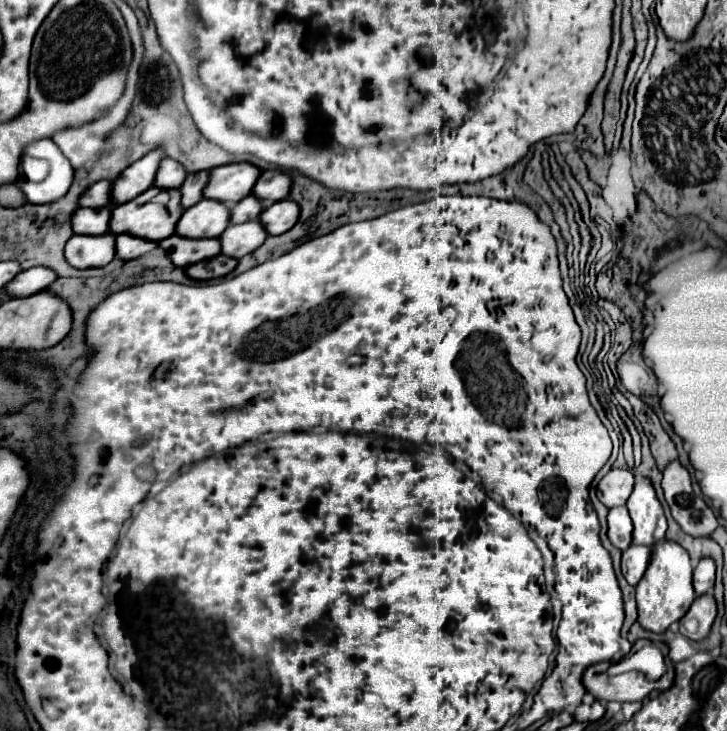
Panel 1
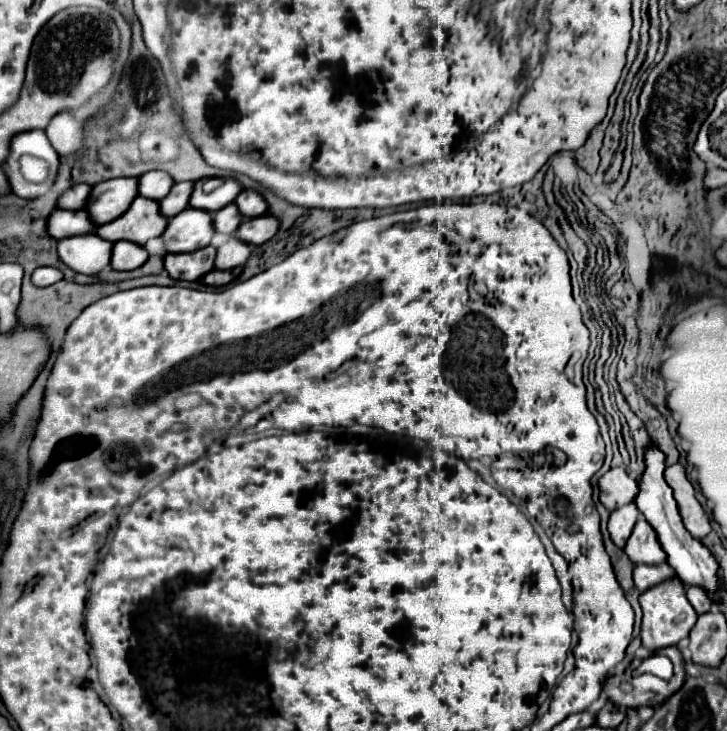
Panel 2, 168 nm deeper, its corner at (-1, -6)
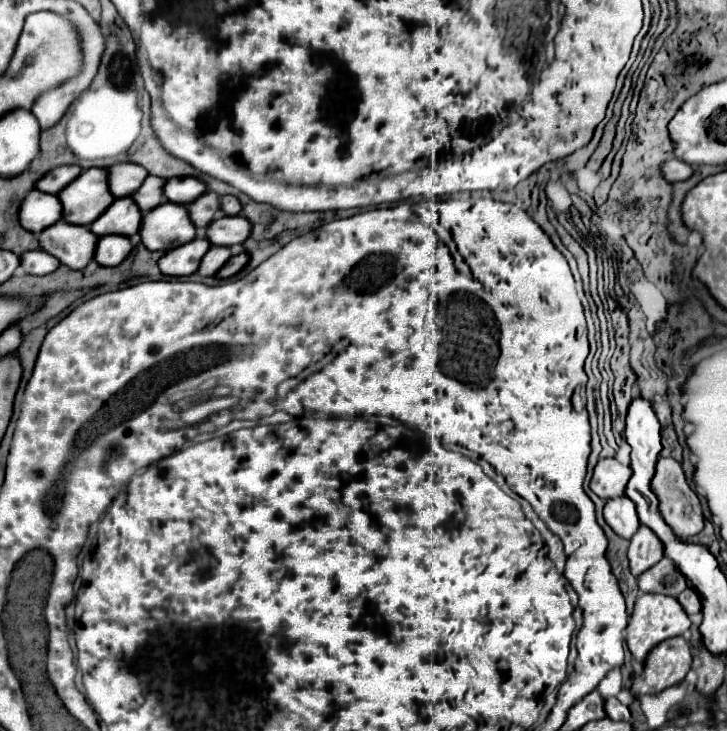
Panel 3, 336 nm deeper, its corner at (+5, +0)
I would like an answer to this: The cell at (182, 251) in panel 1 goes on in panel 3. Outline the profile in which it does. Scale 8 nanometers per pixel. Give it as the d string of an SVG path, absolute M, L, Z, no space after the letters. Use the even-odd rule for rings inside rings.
M194 239L186 245L180 245L176 249L170 249L166 251L160 261L158 261L158 267L164 275L170 275L170 277L186 277L186 275L192 275L202 257L206 255L206 251L210 249L210 241L206 239Z

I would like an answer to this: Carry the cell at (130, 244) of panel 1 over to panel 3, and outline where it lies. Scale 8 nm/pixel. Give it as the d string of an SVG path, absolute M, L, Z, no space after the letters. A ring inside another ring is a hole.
M100 237L98 245L96 245L94 259L100 265L116 267L130 255L132 249L134 249L134 245L128 237Z

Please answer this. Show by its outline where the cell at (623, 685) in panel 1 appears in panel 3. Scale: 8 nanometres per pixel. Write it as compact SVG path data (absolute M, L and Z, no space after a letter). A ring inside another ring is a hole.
M672 637L666 639L662 643L658 643L650 653L648 653L648 661L644 663L644 669L640 675L632 675L632 683L630 683L630 693L634 697L642 697L646 693L660 693L666 687L672 687L676 683L680 683L686 673L692 667L692 653L690 653L690 645L682 639L682 637Z

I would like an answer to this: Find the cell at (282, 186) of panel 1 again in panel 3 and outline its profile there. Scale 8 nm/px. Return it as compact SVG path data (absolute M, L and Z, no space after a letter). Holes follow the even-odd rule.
M224 195L224 197L222 197L222 211L224 211L226 215L238 215L238 213L242 211L242 205L240 205L238 197L234 197L234 195Z

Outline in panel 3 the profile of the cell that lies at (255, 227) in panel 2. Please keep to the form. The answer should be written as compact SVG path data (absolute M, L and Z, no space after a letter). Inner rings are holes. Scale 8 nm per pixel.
M234 215L234 217L220 217L212 221L208 227L208 241L212 245L238 245L244 243L250 235L250 221L246 217Z

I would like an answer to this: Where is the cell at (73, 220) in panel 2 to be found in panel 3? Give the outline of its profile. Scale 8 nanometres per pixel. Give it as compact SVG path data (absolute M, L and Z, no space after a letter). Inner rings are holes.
M34 189L30 197L24 199L20 207L20 223L26 225L30 233L40 233L42 229L58 223L62 219L62 203L58 197Z

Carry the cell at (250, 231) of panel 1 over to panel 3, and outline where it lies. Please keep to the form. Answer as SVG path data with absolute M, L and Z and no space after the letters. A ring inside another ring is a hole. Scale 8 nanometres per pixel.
M212 245L208 249L208 253L202 257L202 263L200 263L200 269L198 273L208 277L208 275L214 275L230 257L234 257L236 253L240 251L240 247L220 247L220 245Z

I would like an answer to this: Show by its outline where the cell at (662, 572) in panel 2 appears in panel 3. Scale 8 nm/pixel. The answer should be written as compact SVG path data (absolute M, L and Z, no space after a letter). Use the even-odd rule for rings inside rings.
M662 559L658 565L650 567L642 577L638 577L638 587L644 593L662 593L678 597L686 589L684 575L674 567L670 559Z

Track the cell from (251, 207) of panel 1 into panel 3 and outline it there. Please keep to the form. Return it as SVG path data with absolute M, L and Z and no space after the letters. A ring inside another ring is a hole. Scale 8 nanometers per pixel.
M214 191L204 193L202 197L198 197L194 203L186 205L192 223L196 225L196 237L200 239L206 238L206 232L210 221L218 219L222 215L220 209L220 195Z

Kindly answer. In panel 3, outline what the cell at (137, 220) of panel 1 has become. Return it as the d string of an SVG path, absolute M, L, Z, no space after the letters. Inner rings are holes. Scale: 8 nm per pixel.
M120 197L116 199L92 225L90 231L98 237L104 235L126 235L132 237L142 225L142 211L134 205L134 199Z

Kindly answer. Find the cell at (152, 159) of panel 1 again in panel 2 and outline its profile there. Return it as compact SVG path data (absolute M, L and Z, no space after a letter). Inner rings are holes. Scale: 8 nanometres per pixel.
M132 177L108 179L92 187L92 193L84 209L90 215L90 221L98 227L120 217L134 197L136 197L136 179Z

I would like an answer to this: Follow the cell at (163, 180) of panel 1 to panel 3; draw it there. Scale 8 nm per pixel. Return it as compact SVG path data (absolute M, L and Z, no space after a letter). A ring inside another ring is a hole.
M118 163L108 167L108 181L110 191L114 197L128 197L142 185L142 181L148 177L146 169L142 169L136 163Z

